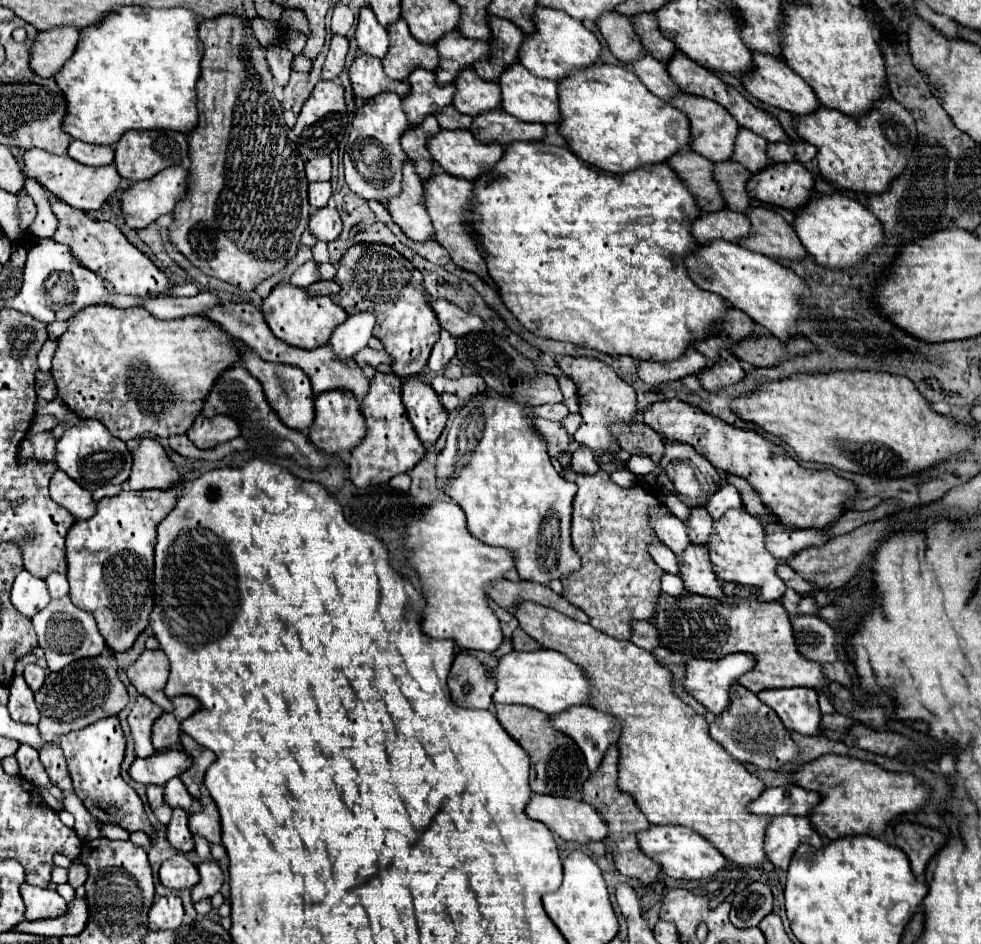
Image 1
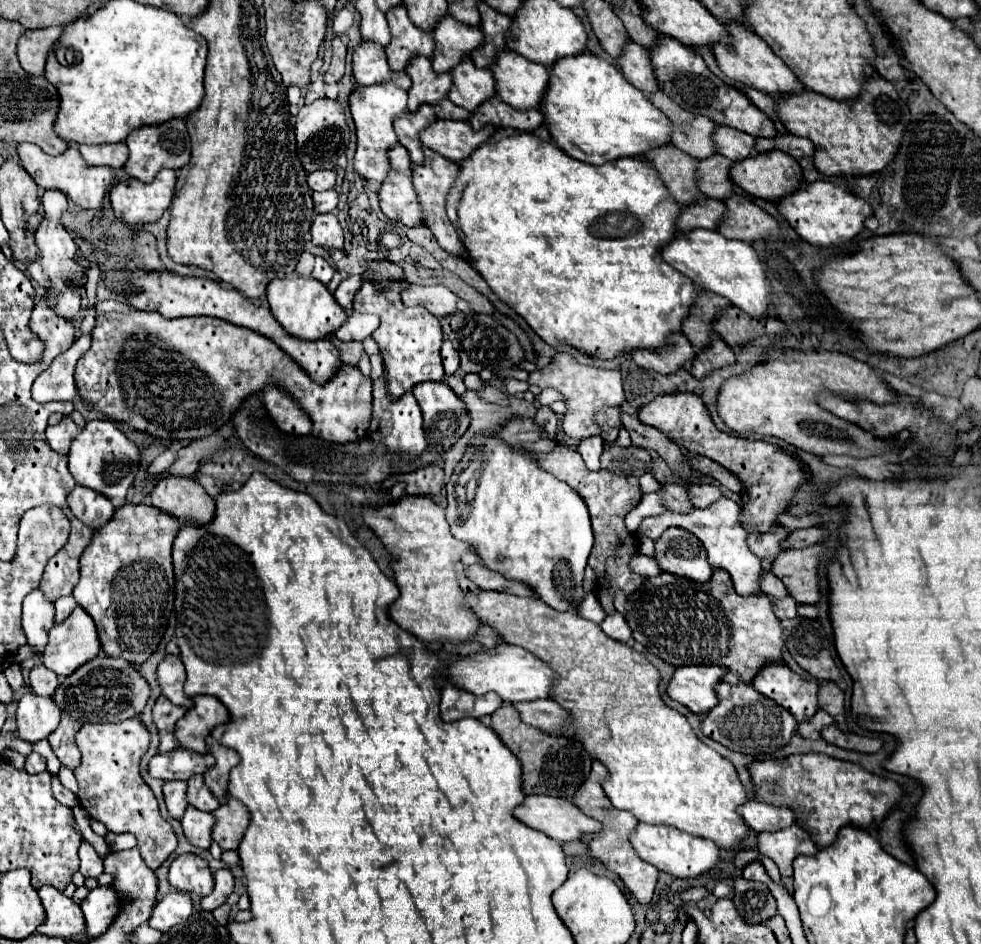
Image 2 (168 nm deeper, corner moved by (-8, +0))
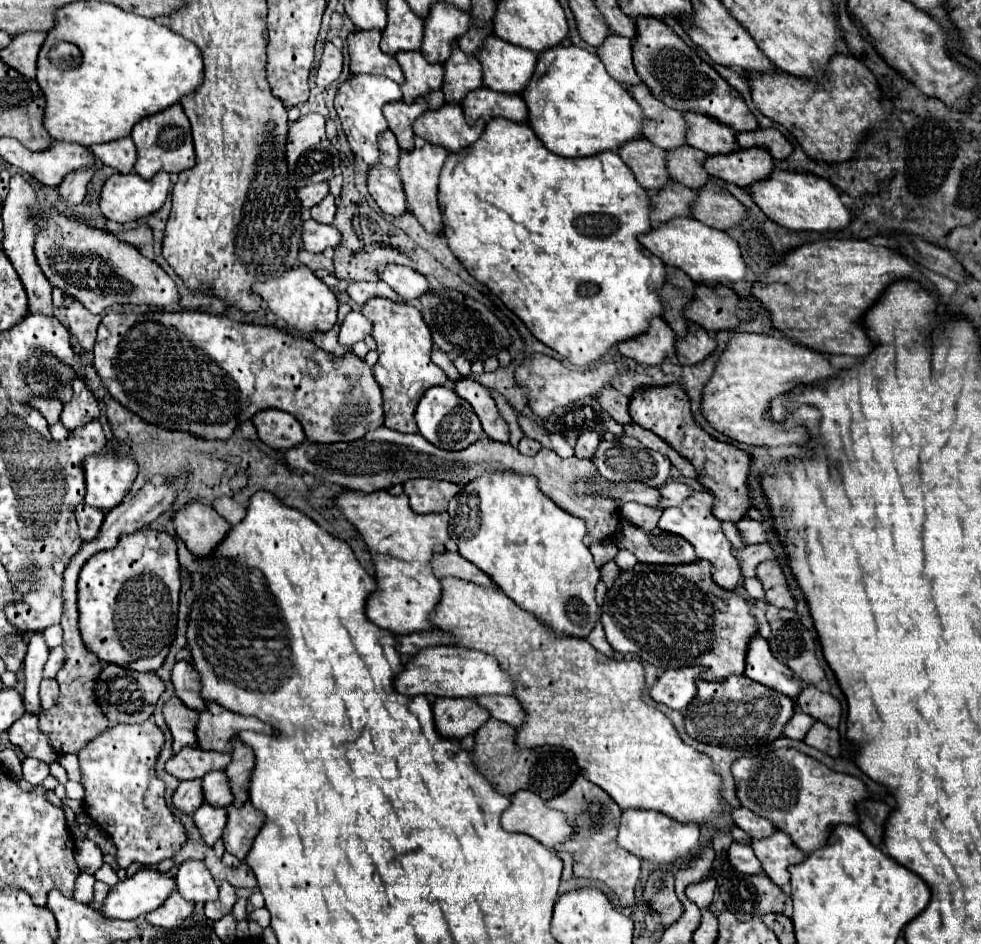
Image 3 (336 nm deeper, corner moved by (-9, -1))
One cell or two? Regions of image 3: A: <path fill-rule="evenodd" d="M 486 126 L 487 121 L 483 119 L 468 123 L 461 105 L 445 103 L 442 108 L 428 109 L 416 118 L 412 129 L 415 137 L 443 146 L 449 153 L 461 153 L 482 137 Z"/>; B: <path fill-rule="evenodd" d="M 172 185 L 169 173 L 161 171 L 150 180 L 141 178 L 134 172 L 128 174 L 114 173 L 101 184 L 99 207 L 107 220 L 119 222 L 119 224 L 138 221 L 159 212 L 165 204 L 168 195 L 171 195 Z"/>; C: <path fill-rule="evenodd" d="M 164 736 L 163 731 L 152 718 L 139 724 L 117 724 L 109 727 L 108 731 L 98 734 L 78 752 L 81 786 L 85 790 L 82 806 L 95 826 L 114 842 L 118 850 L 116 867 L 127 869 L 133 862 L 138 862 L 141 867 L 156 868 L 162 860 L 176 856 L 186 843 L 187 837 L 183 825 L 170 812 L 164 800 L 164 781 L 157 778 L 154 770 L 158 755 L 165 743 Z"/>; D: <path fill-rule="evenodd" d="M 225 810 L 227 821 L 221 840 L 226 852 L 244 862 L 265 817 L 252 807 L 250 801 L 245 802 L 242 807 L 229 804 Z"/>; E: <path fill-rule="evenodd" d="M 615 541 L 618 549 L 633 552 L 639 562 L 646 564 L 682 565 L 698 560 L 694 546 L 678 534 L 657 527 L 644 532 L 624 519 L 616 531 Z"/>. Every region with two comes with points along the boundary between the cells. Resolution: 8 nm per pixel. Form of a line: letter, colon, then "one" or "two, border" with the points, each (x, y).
A: one
B: one
C: one
D: one
E: one

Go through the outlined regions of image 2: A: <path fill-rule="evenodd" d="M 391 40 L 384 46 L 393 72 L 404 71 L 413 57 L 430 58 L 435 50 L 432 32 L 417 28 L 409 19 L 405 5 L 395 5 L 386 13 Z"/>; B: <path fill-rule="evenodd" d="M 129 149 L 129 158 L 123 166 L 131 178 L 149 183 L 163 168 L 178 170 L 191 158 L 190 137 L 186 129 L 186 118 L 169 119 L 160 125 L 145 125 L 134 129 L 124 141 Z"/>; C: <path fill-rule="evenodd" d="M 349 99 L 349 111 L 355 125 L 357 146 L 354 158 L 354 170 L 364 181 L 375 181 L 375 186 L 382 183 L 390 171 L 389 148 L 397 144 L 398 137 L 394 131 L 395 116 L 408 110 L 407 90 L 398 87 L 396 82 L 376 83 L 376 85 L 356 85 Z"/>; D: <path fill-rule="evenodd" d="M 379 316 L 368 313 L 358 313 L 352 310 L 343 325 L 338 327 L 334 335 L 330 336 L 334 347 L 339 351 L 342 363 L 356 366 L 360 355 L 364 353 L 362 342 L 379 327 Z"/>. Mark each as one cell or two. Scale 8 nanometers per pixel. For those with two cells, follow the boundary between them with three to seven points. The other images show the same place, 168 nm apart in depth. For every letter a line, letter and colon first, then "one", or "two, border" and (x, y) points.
A: one
B: one
C: one
D: two, border (333, 336), (337, 336), (344, 341), (356, 340), (361, 342)

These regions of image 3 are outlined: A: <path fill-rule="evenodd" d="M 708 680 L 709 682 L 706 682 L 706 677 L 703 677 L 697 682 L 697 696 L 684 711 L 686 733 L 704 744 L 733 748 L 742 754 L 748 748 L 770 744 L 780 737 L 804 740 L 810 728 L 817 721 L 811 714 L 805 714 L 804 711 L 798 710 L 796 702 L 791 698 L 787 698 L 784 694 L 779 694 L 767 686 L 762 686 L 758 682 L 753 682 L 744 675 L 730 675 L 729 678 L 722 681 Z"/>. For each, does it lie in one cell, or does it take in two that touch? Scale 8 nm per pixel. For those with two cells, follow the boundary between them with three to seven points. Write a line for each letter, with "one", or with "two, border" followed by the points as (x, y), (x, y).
A: two, border (797, 709), (783, 726), (783, 736)

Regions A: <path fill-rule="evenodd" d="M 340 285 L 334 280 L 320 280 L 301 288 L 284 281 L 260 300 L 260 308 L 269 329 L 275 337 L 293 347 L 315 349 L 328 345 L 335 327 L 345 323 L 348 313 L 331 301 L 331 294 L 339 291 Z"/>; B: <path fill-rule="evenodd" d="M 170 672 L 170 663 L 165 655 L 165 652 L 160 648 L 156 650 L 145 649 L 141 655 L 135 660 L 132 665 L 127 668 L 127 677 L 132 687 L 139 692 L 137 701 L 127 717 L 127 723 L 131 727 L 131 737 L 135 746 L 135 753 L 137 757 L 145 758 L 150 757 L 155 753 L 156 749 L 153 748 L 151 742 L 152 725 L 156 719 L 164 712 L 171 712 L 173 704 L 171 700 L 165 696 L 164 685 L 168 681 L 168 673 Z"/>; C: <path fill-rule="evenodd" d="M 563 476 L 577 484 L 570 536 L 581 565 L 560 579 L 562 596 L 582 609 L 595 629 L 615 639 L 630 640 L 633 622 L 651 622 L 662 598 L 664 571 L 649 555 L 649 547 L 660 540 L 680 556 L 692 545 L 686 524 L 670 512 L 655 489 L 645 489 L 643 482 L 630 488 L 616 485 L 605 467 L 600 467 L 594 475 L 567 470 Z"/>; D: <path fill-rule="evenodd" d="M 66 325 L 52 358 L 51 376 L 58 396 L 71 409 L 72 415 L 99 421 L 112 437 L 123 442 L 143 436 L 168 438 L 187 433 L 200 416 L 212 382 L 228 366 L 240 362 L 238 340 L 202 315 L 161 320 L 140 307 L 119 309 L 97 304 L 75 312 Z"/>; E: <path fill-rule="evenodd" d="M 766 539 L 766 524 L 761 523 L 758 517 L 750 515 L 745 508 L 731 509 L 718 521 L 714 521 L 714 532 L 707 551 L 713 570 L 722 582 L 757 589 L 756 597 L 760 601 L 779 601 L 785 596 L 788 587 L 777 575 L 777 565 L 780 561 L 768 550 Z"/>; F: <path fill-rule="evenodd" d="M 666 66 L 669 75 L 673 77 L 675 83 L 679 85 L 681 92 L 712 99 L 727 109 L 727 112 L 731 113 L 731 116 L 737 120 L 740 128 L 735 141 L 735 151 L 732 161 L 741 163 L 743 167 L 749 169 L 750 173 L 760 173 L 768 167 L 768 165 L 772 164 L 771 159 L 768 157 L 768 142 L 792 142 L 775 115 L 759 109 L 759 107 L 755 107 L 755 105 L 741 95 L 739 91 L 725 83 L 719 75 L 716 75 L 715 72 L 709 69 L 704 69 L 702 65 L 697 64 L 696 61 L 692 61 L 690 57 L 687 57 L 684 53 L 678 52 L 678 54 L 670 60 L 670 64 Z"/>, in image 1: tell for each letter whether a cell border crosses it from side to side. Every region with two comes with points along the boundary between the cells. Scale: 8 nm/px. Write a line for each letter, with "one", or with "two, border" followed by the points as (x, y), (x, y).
A: two, border (304, 288), (311, 295), (329, 296)
B: two, border (139, 694), (150, 699), (164, 711)
C: two, border (669, 512), (657, 509), (651, 515), (651, 526), (659, 539)
D: one
E: one
F: two, border (740, 128), (744, 127), (753, 130), (767, 142)

